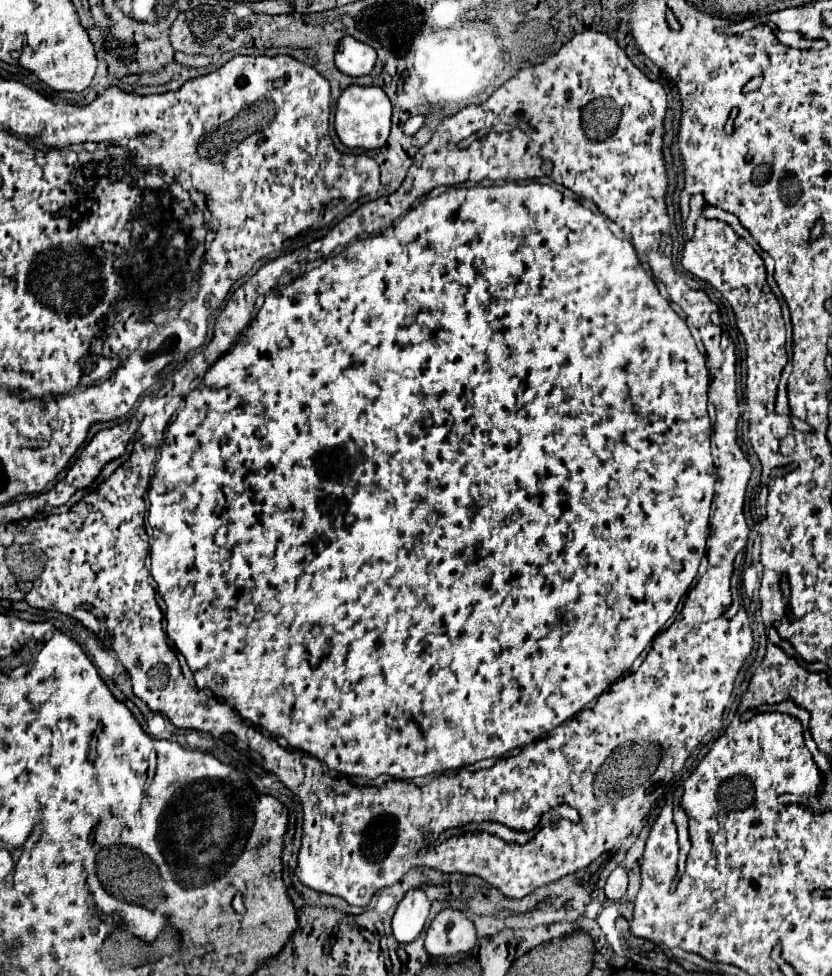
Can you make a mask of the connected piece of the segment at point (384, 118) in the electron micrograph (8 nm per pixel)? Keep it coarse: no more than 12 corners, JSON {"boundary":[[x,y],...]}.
{"boundary":[[352,84],[338,98],[344,146],[382,148],[392,104],[382,88]]}

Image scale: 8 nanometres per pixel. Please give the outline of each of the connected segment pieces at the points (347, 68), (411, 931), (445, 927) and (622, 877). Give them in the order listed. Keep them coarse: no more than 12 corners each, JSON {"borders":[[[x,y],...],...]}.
{"borders":[[[344,36],[336,68],[348,76],[370,74],[376,50]],[[420,888],[400,900],[392,930],[398,942],[422,932],[430,900]],[[444,908],[426,930],[430,956],[468,954],[476,930]],[[622,866],[612,870],[604,892],[608,900],[620,900],[628,886]]]}

